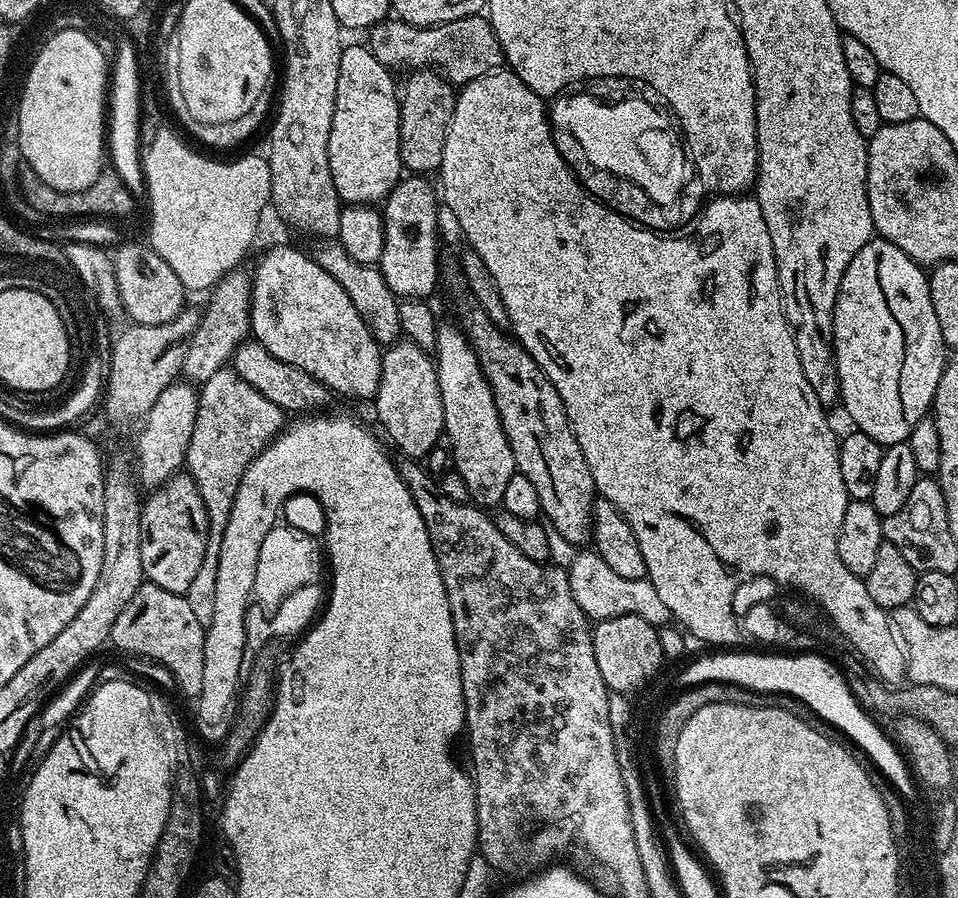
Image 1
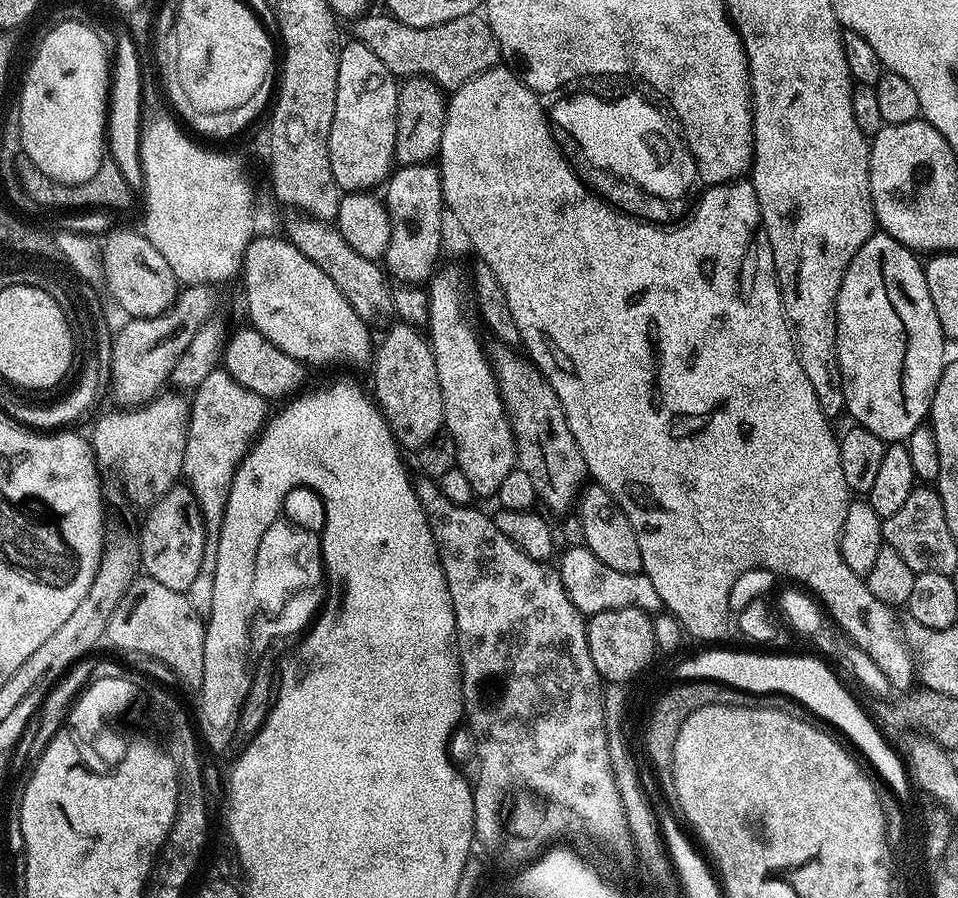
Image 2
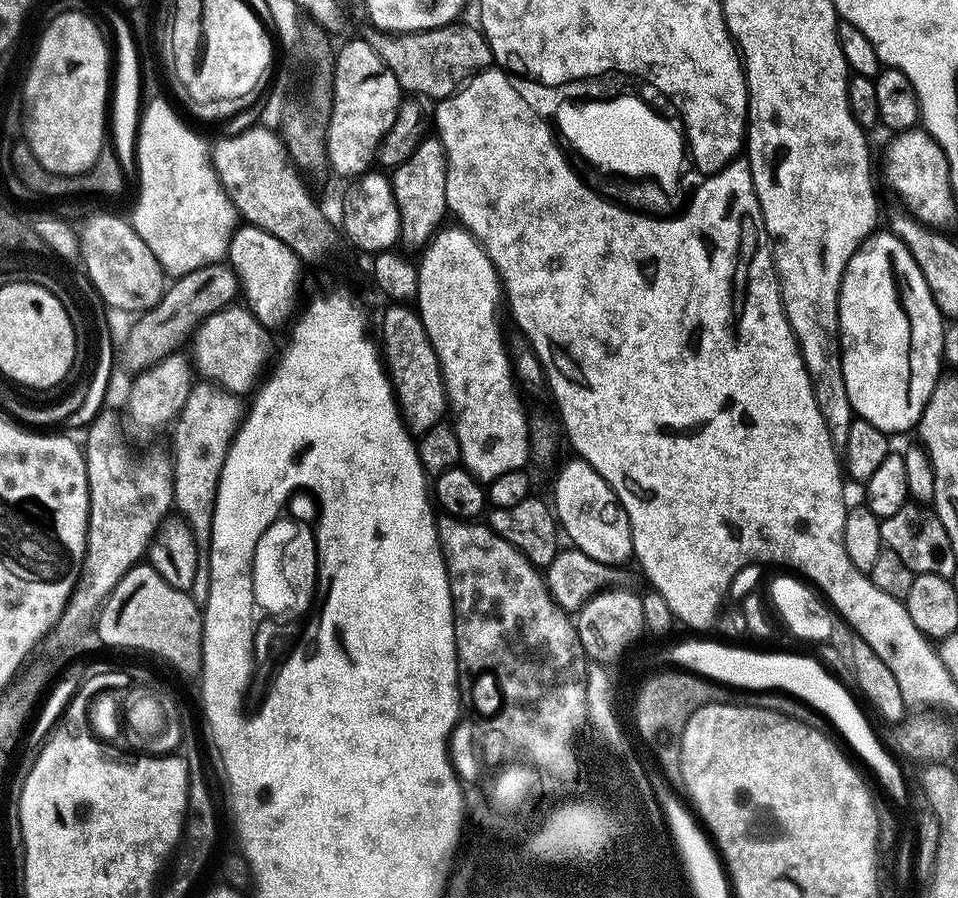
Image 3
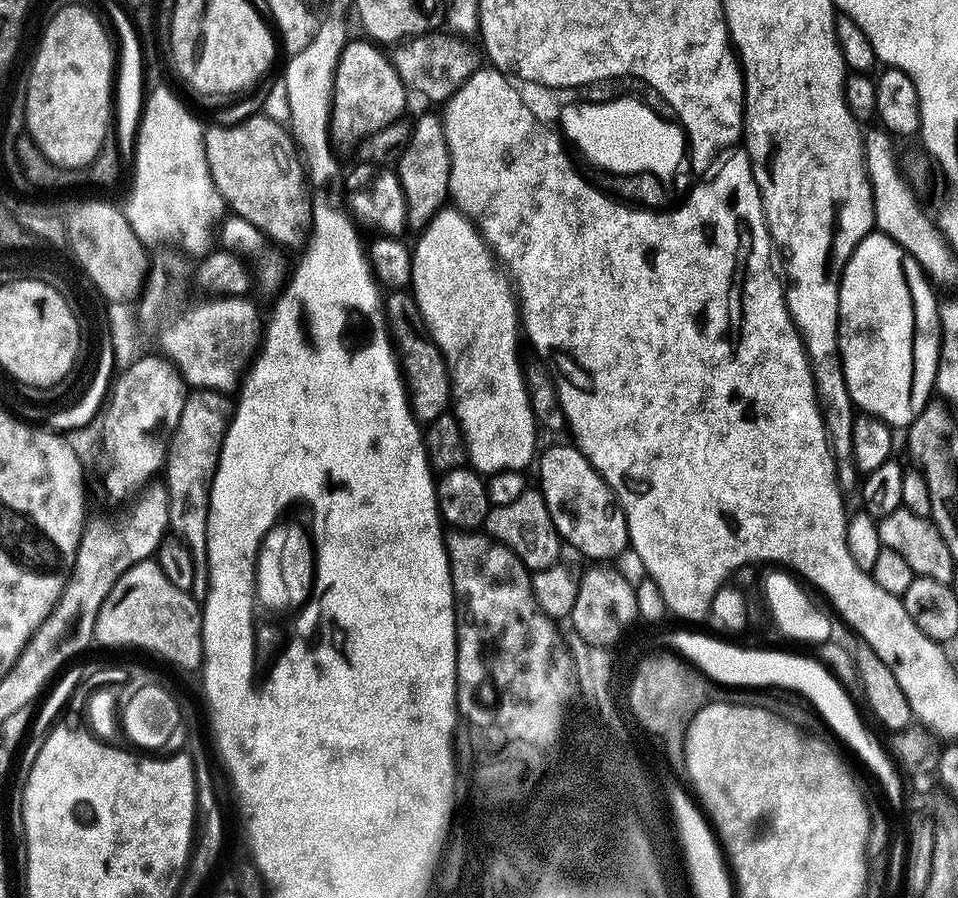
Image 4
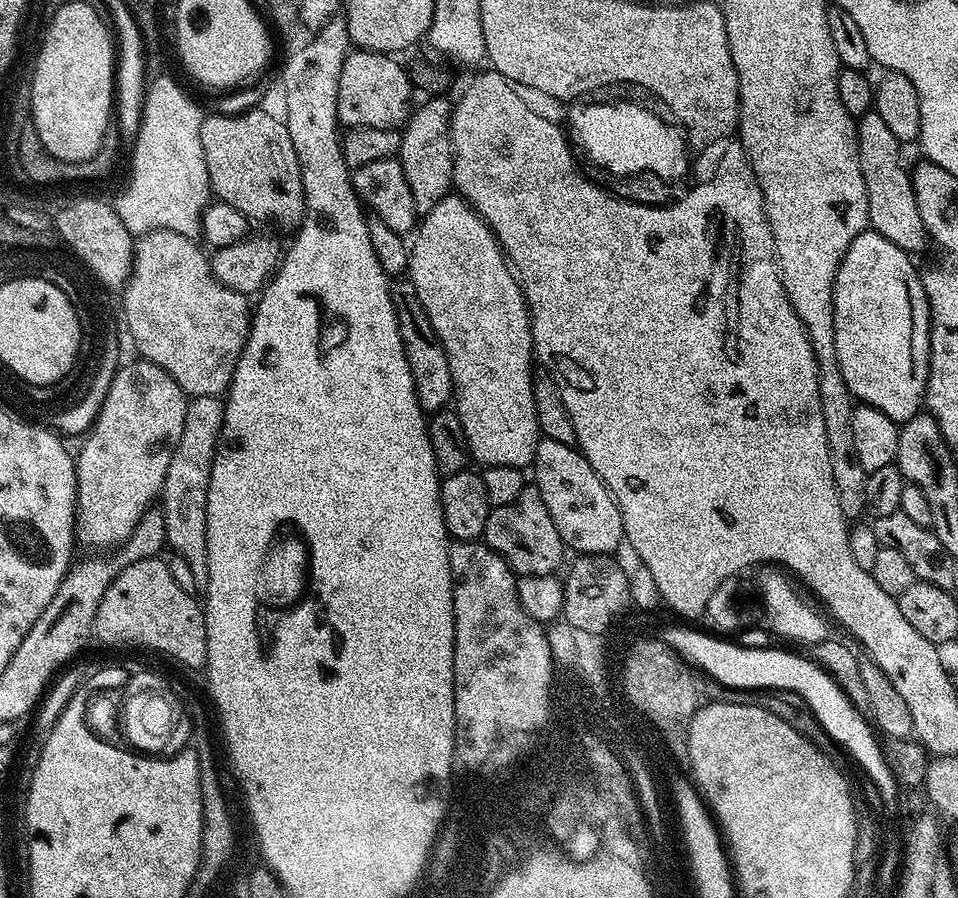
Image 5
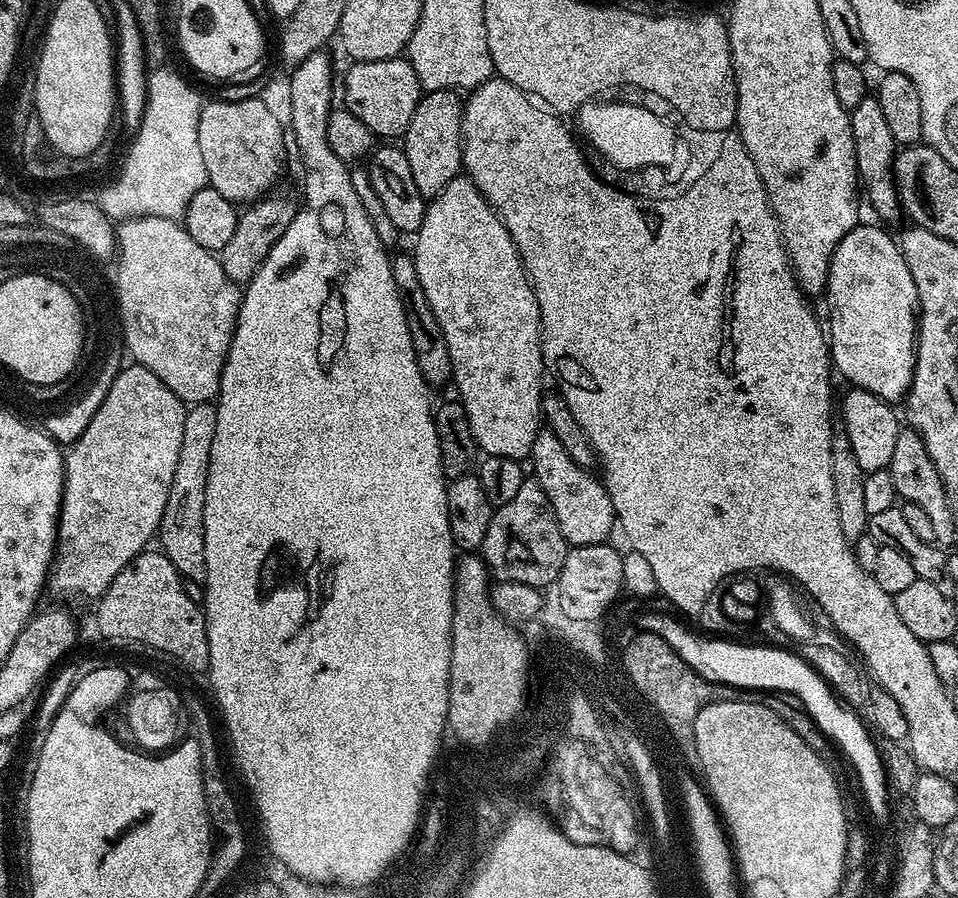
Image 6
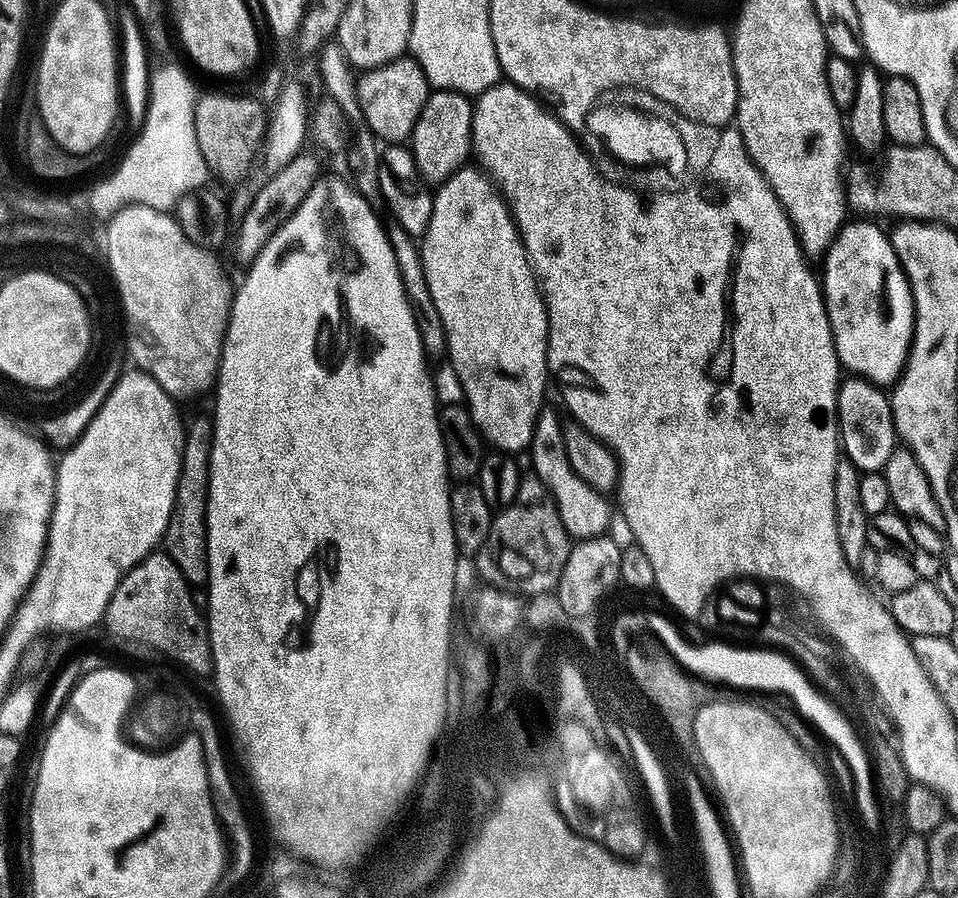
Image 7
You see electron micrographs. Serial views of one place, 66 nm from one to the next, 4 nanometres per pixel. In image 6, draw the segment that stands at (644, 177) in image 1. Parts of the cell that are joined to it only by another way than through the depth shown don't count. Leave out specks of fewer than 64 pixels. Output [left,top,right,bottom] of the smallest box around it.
[579,104,672,164]

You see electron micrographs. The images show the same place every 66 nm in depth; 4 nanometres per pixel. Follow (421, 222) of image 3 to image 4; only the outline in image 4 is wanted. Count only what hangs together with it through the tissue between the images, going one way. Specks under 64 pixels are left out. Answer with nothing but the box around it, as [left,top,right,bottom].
[394,115,450,230]

